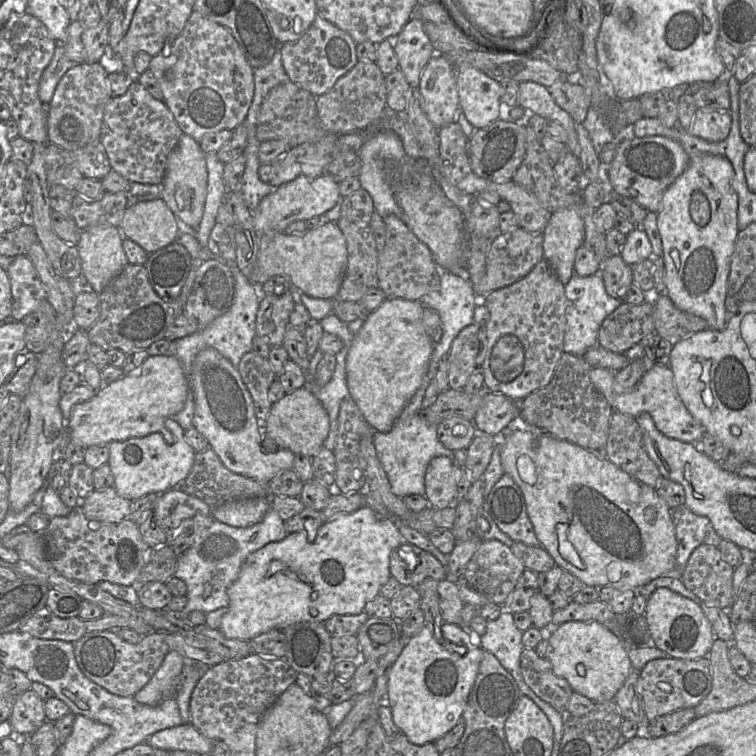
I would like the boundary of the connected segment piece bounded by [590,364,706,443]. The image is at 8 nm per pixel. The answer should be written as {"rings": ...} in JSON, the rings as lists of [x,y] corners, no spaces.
{"rings":[[[654,364],[644,373],[638,384],[630,392],[624,394],[616,394],[613,390],[614,373],[602,368],[592,368],[590,371],[591,382],[612,406],[613,411],[632,417],[646,412],[653,418],[656,428],[667,437],[686,443],[700,443],[706,431],[680,399],[674,374],[669,366]]]}

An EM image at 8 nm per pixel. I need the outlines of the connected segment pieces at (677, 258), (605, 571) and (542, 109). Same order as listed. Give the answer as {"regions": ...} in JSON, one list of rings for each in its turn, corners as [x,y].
{"regions":[[[[701,154],[690,158],[684,172],[665,190],[657,213],[666,295],[678,309],[704,318],[709,329],[723,330],[728,323],[728,276],[739,233],[734,169],[723,156]]],[[[521,416],[514,419],[508,425],[507,432],[498,441],[501,444],[501,463],[504,473],[511,476],[521,489],[525,498],[528,517],[541,546],[551,555],[556,565],[564,571],[575,575],[585,586],[597,588],[609,586],[619,590],[638,589],[663,575],[675,573],[677,541],[671,509],[657,494],[655,488],[644,484],[618,468],[605,457],[604,451],[590,451],[567,440],[559,439],[547,432],[543,432],[540,429],[530,428],[526,426]]],[[[532,81],[520,82],[518,105],[528,108],[548,120],[559,122],[566,131],[568,151],[578,158],[580,157],[576,122],[568,112],[559,107],[547,87]]]]}

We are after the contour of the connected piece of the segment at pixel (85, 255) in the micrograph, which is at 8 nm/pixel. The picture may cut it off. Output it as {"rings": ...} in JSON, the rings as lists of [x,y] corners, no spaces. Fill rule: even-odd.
{"rings":[[[94,226],[80,232],[76,247],[81,258],[82,273],[98,294],[129,264],[122,246],[123,238],[126,237],[114,226]]]}

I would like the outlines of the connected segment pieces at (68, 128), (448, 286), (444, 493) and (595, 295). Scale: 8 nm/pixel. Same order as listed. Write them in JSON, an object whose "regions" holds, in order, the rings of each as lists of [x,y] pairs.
{"regions":[[[[83,62],[71,67],[58,82],[49,103],[48,142],[73,153],[91,143],[100,141],[104,109],[111,98],[108,73],[100,62]]],[[[440,270],[439,289],[422,296],[419,302],[421,302],[424,307],[429,307],[437,311],[442,321],[443,334],[441,340],[434,345],[428,370],[423,377],[419,389],[406,404],[398,419],[410,419],[414,415],[423,415],[422,400],[428,385],[435,377],[439,363],[444,359],[448,361],[448,354],[454,339],[466,326],[474,323],[474,309],[476,305],[484,305],[485,297],[476,296],[474,287],[467,278],[463,278],[448,270]]],[[[434,457],[425,474],[425,497],[429,506],[444,509],[457,501],[460,467],[454,457]]],[[[574,273],[565,285],[566,295],[566,327],[563,343],[565,353],[583,357],[584,354],[598,344],[598,332],[603,320],[622,303],[606,292],[601,274],[581,277]]]]}

